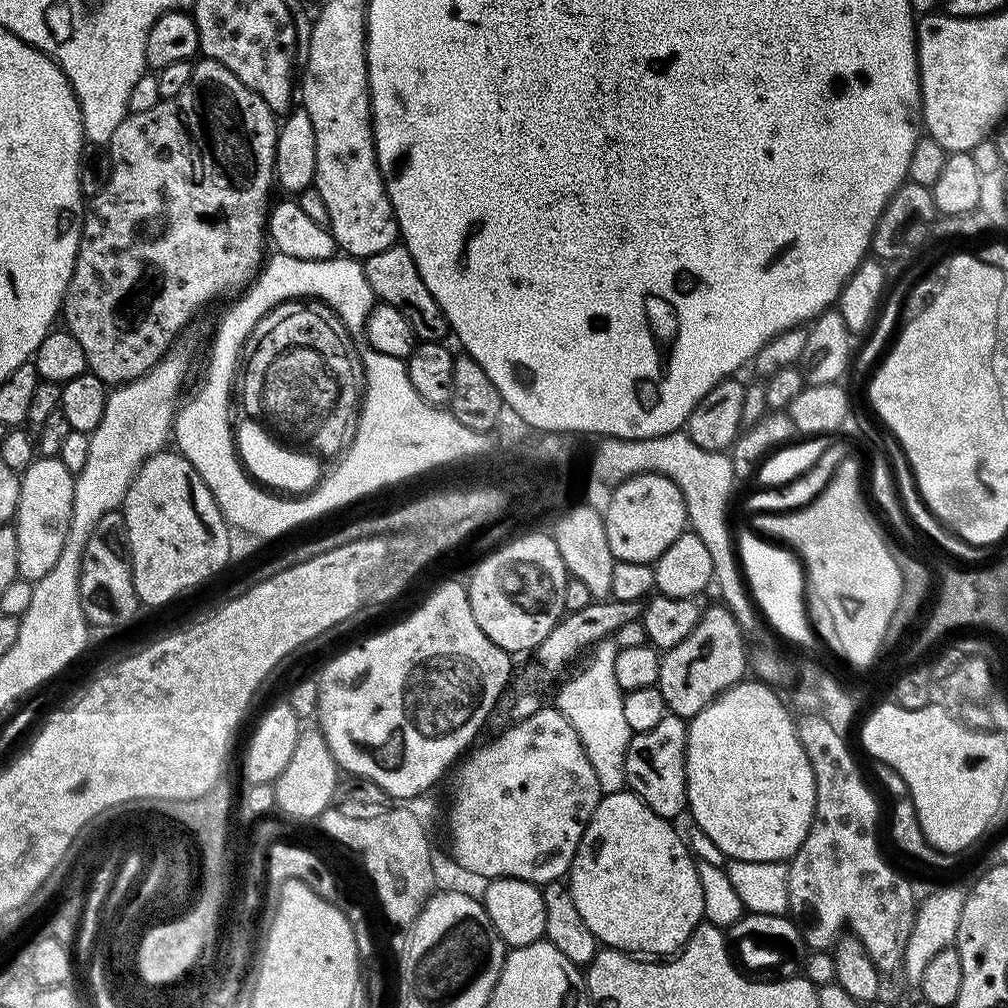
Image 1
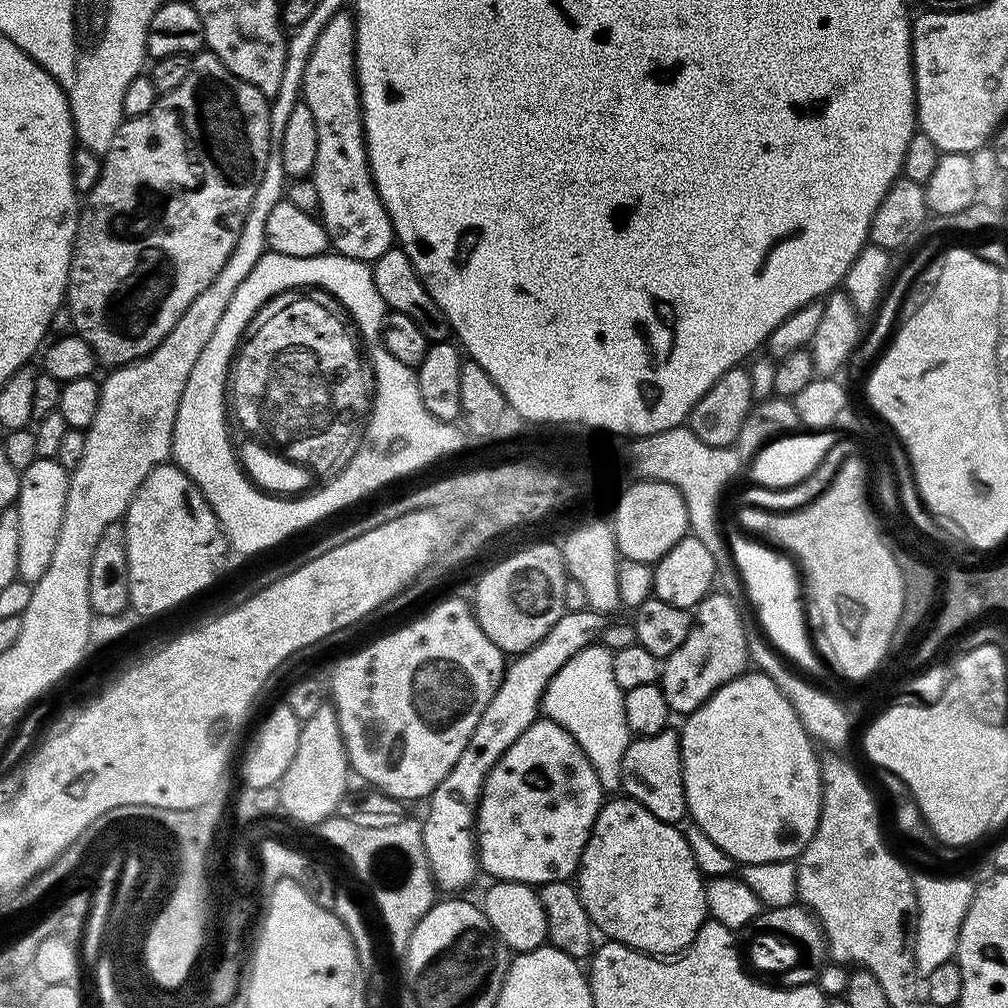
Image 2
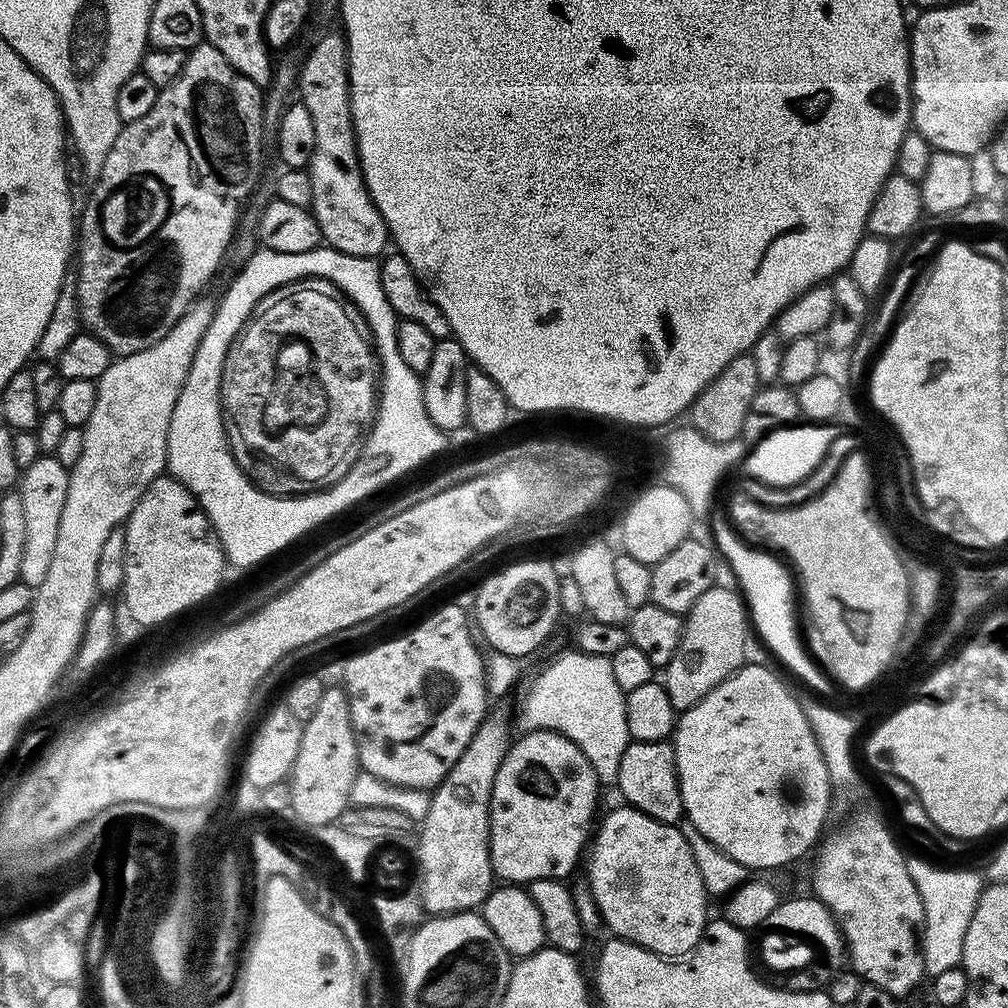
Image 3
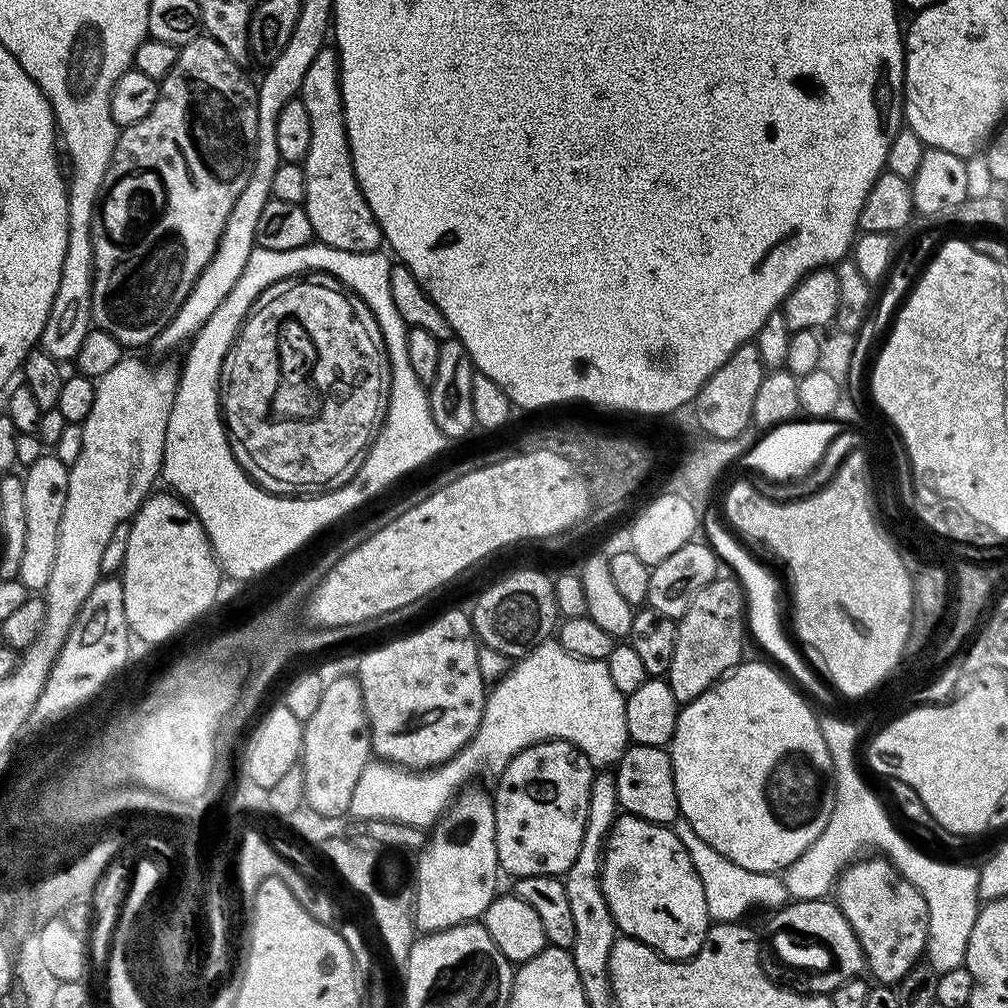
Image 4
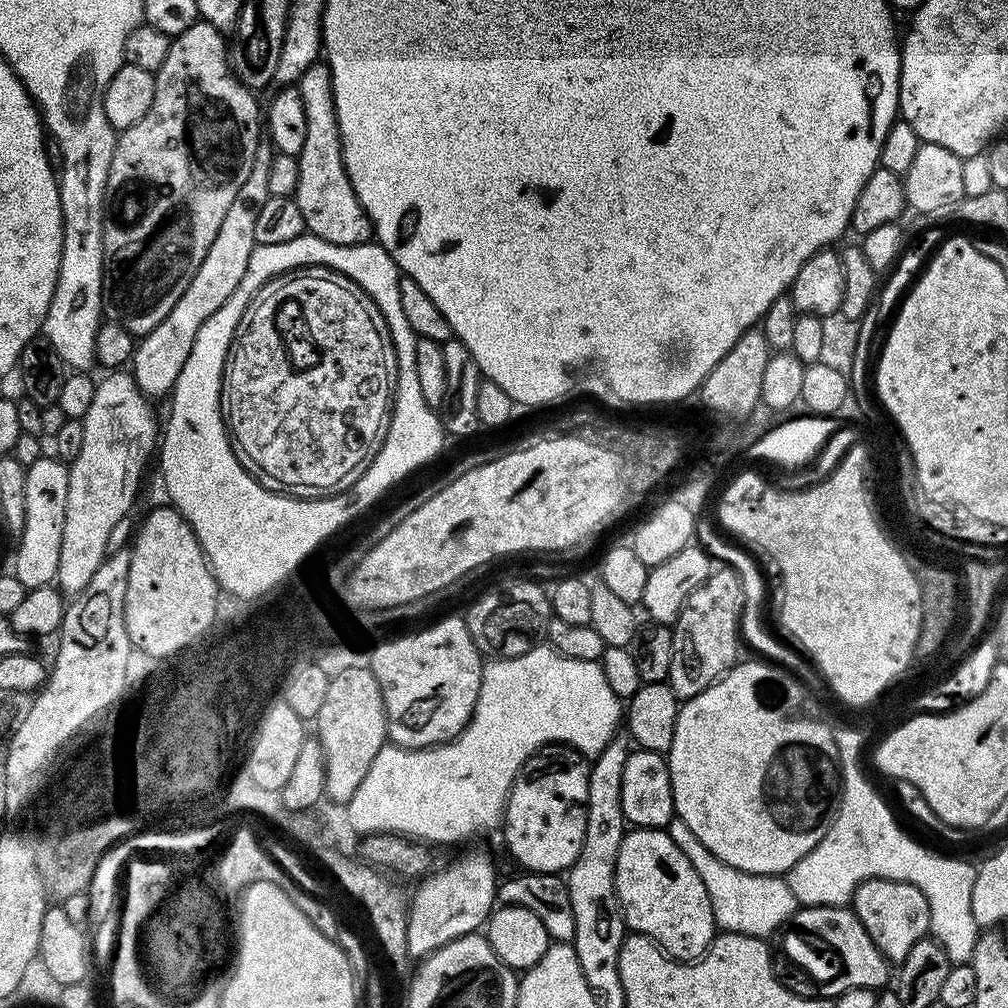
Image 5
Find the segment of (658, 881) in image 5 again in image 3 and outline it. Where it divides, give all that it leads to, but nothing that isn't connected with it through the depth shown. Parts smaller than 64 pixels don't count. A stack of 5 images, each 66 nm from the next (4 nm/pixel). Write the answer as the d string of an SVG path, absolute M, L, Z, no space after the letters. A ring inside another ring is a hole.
M619 807L601 824L599 821L591 837L586 887L598 906L603 927L609 928L613 937L628 940L665 958L683 958L698 946L710 919L710 897L704 888L702 874L698 874L698 862L694 862L688 845L689 837L683 836L677 825L658 822L642 814L642 810Z

